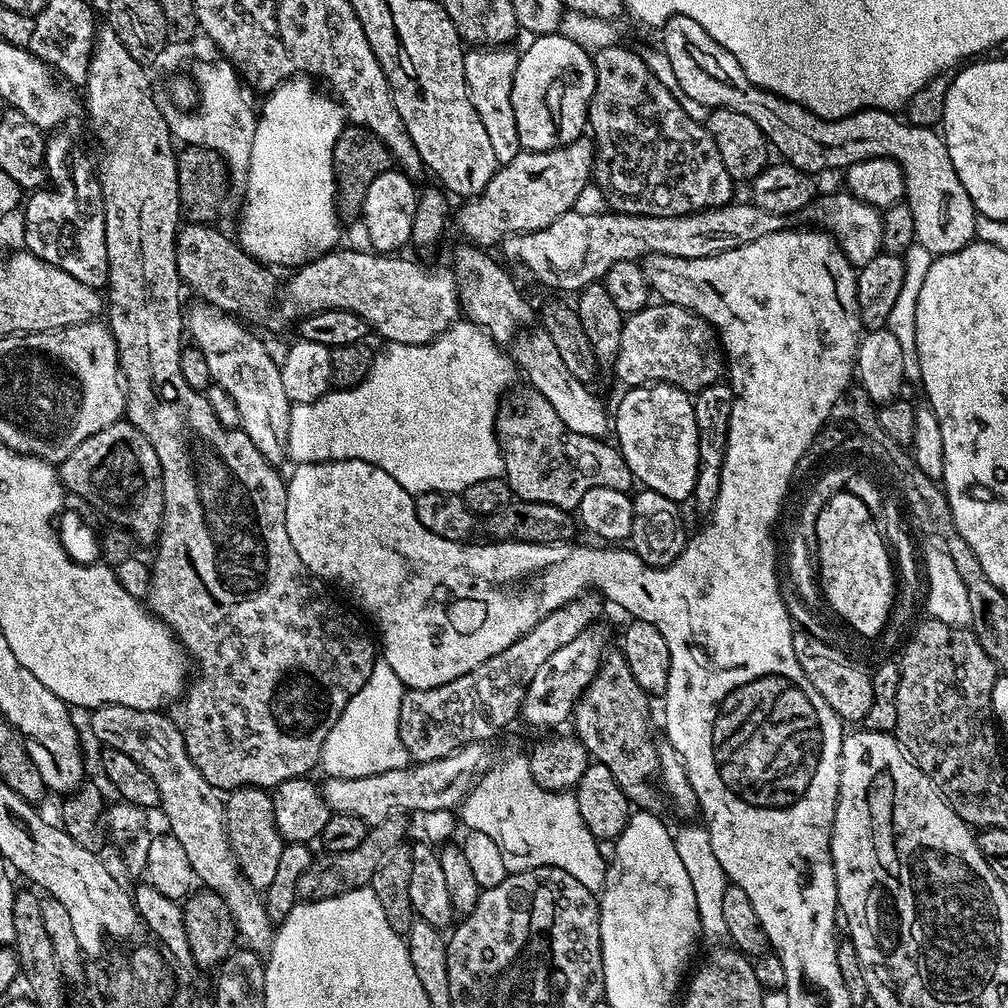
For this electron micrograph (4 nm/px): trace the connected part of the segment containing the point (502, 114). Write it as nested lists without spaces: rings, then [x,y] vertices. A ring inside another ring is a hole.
[[[476,46],[464,53],[466,86],[470,102],[474,102],[474,110],[478,110],[482,126],[486,126],[486,134],[490,137],[490,146],[494,149],[497,165],[510,162],[510,158],[514,158],[522,150],[518,138],[518,122],[514,122],[512,105],[514,70],[518,56],[510,49],[508,46]]]

